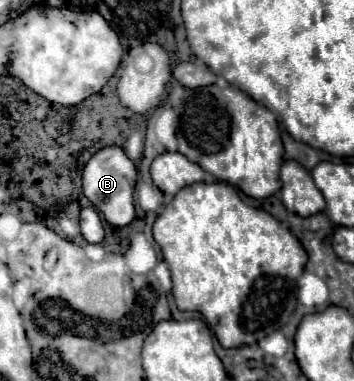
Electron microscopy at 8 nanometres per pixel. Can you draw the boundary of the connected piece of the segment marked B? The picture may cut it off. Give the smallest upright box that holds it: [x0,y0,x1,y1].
[82,146,136,226]

